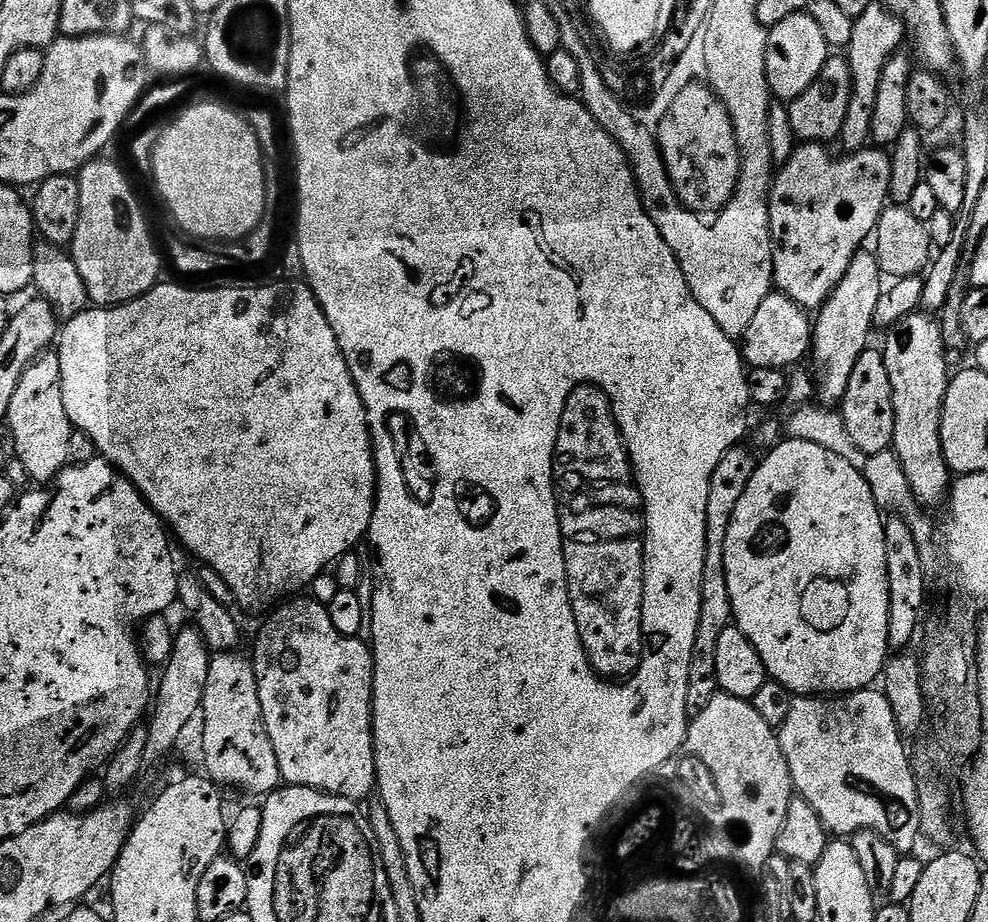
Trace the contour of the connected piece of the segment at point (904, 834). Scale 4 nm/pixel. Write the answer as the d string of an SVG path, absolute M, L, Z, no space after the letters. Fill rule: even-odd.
M861 690L859 692L845 692L843 694L825 694L822 696L796 696L790 706L790 715L786 718L786 722L779 725L778 735L780 745L782 746L782 754L788 763L788 769L792 775L793 789L805 800L807 807L815 812L816 817L821 822L829 822L836 816L836 800L840 804L860 804L856 816L860 822L866 822L867 827L873 828L878 834L882 834L882 838L886 838L886 842L890 842L890 846L894 846L896 851L901 854L908 854L913 851L916 840L921 839L920 835L920 811L918 810L918 790L916 789L916 773L914 771L913 761L908 761L908 752L904 749L906 743L905 737L902 735L900 728L894 722L894 710L890 710L890 702L884 697L883 691L880 690Z

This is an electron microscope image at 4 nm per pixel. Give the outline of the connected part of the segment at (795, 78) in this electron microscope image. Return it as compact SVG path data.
M801 12L782 18L778 26L768 29L766 78L769 93L780 102L796 100L816 81L818 74L822 74L822 66L826 66L829 55L826 34L822 34L822 26L818 26L814 18Z

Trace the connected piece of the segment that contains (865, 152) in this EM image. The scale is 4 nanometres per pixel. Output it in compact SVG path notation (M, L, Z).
M804 142L789 160L779 165L769 194L770 231L772 232L772 279L775 287L805 310L818 310L824 305L838 282L846 274L857 250L865 247L864 239L875 233L876 223L890 197L892 161L887 151L876 146L852 150L848 156L828 156L823 143Z

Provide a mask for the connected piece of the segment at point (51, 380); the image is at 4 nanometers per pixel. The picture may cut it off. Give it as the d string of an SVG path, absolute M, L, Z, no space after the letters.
M55 351L44 352L22 374L18 382L18 390L14 390L14 398L10 401L10 410L6 427L12 431L11 447L14 449L14 456L20 459L20 464L24 467L24 472L30 479L36 480L37 485L47 485L51 480L68 467L70 461L70 438L74 431L70 418L66 414L66 402L62 402L62 366L59 355Z

